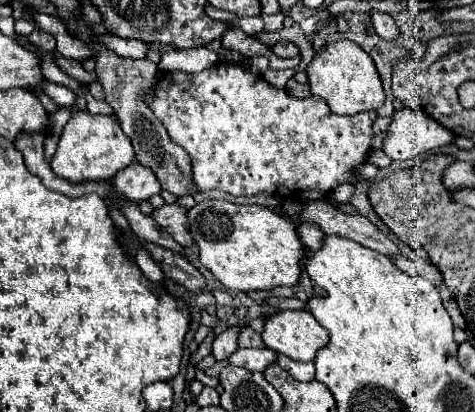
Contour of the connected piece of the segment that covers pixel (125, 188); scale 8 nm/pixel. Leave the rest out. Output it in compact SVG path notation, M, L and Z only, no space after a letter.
M132 162L130 166L116 172L112 184L120 194L134 202L148 200L150 196L160 192L160 182L156 180L156 176L138 162Z

